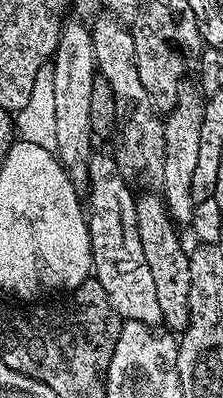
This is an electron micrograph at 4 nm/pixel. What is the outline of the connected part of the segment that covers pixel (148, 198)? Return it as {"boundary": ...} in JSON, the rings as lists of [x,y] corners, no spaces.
{"boundary":[[[146,191],[139,194],[134,201],[136,209],[136,229],[140,233],[140,245],[144,245],[144,261],[148,261],[148,269],[152,269],[152,278],[156,285],[156,297],[160,304],[162,323],[175,332],[181,333],[188,329],[190,320],[190,257],[187,248],[182,248],[178,240],[176,224],[166,210],[166,201],[159,194]]]}

